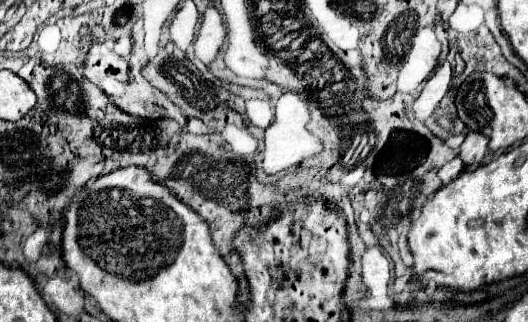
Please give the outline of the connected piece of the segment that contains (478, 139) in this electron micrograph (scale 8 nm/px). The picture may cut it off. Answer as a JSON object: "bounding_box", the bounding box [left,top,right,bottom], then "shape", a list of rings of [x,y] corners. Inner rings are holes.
{"bounding_box":[459,131,489,167],"shape":[[[469,131],[463,145],[459,147],[459,157],[467,167],[479,165],[487,153],[489,153],[489,139],[475,131]]]}

